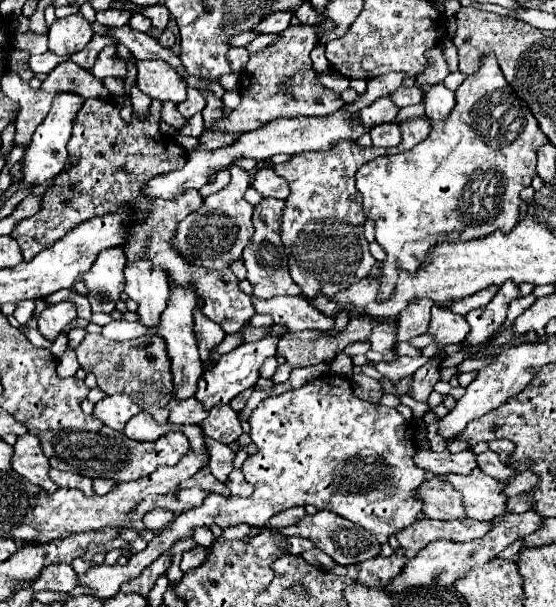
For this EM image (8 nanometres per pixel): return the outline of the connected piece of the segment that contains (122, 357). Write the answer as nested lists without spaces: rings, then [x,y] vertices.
[[[87,334],[77,346],[77,360],[85,372],[97,376],[97,386],[105,394],[127,394],[143,410],[149,412],[159,424],[167,424],[169,402],[175,394],[171,380],[171,360],[167,358],[165,342],[157,334],[145,334],[129,342],[113,342],[101,334]]]

